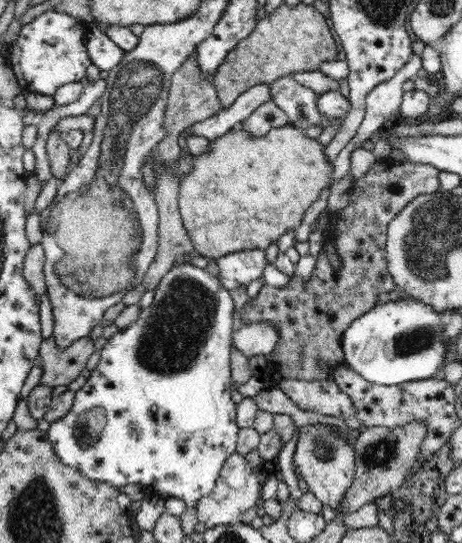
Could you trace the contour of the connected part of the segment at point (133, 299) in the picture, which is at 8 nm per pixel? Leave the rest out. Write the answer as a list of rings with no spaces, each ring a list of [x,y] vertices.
[[[197,47],[185,59],[185,63],[179,67],[179,71],[173,75],[173,85],[171,85],[171,91],[169,91],[169,103],[167,103],[167,111],[165,111],[165,131],[167,131],[167,135],[165,135],[163,141],[159,141],[159,145],[155,147],[155,153],[153,153],[155,171],[157,171],[157,193],[155,195],[157,195],[157,205],[159,205],[159,251],[157,251],[157,257],[151,263],[143,283],[139,287],[135,287],[133,291],[125,293],[125,297],[123,297],[125,307],[139,305],[141,297],[147,291],[155,291],[159,287],[161,279],[175,267],[175,263],[179,259],[195,253],[193,241],[191,241],[189,233],[185,231],[183,217],[181,217],[181,211],[179,211],[179,185],[175,183],[175,175],[171,173],[173,169],[169,169],[169,167],[173,167],[175,159],[181,153],[179,143],[177,143],[179,135],[183,131],[187,131],[189,127],[193,127],[195,123],[201,123],[201,121],[217,115],[223,109],[223,103],[219,101],[215,85],[211,81],[207,81],[207,77],[201,73],[201,69],[197,65],[193,65],[195,57],[197,57]]]

